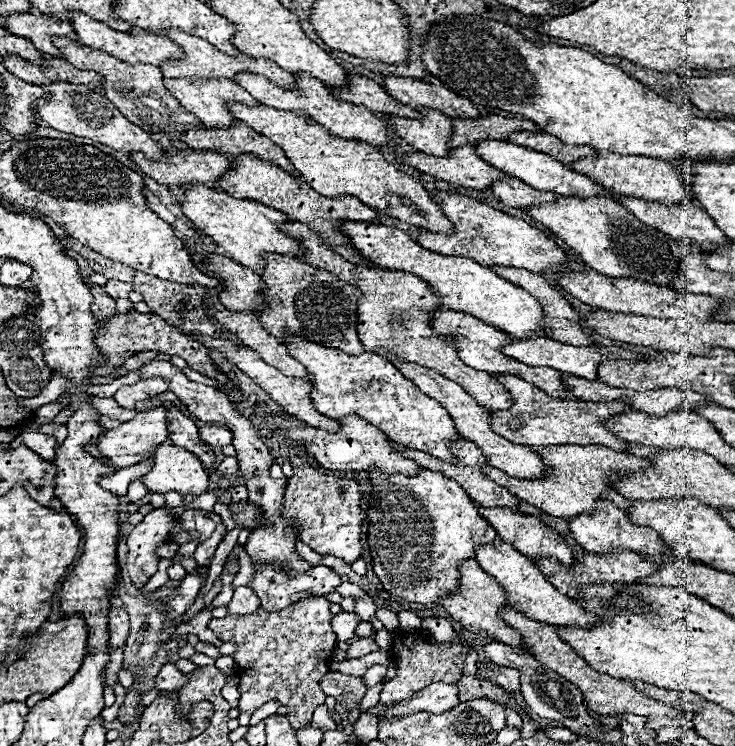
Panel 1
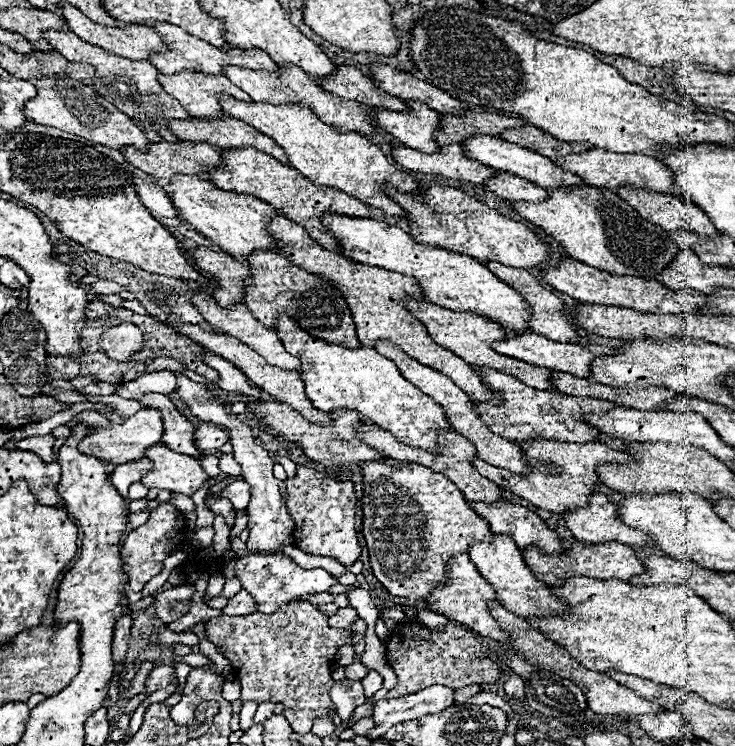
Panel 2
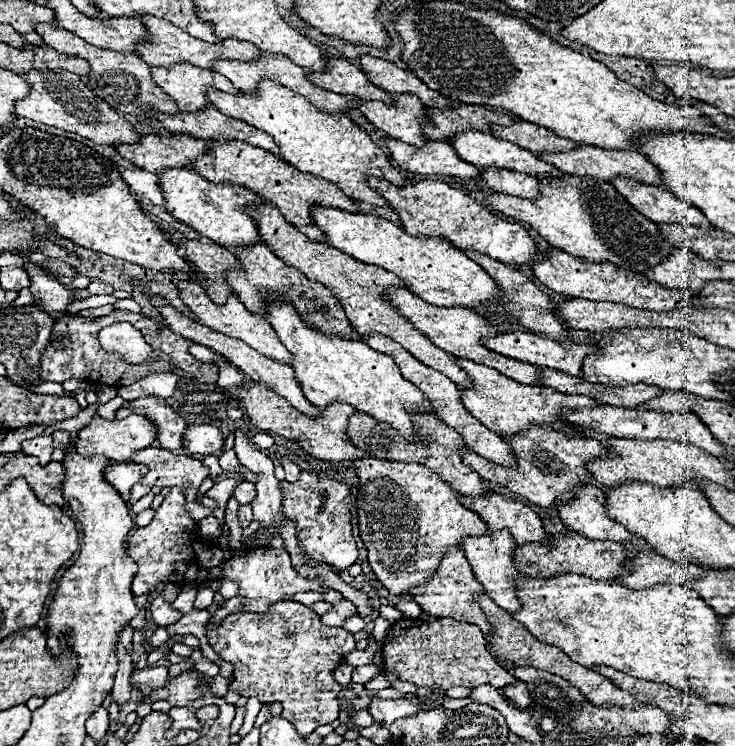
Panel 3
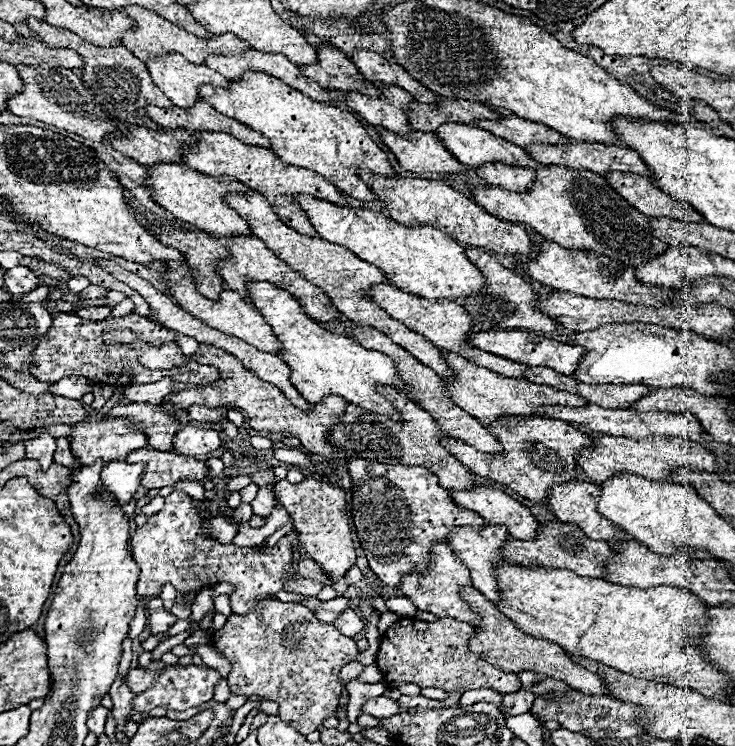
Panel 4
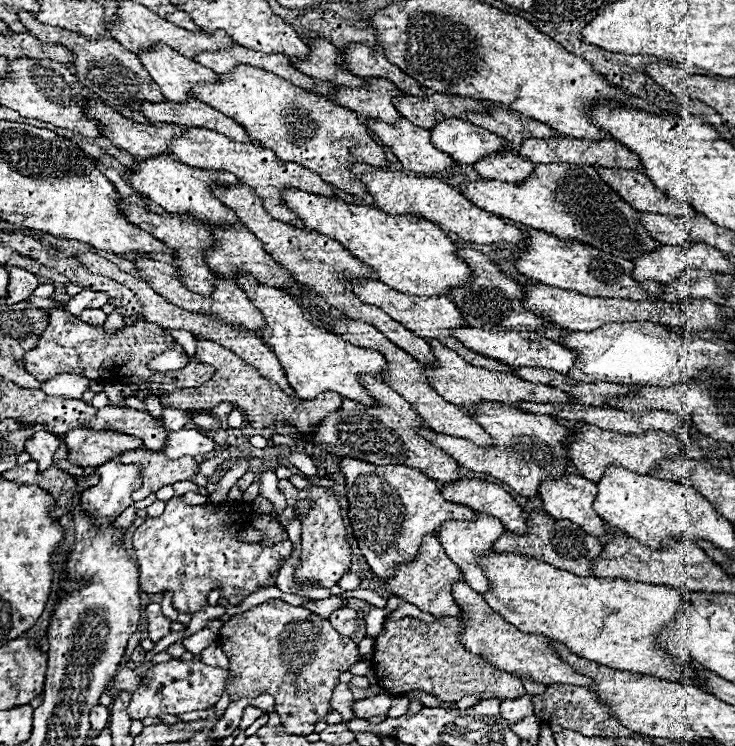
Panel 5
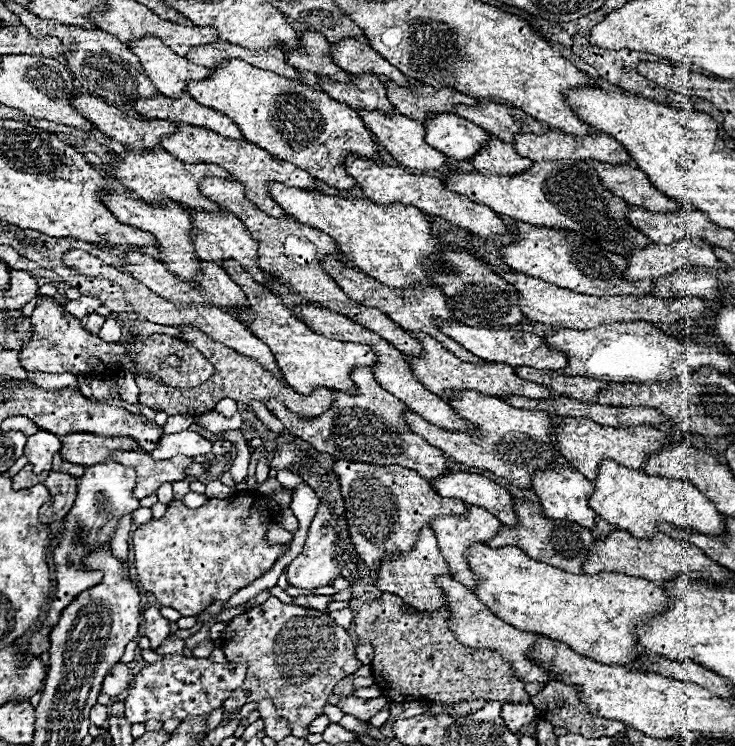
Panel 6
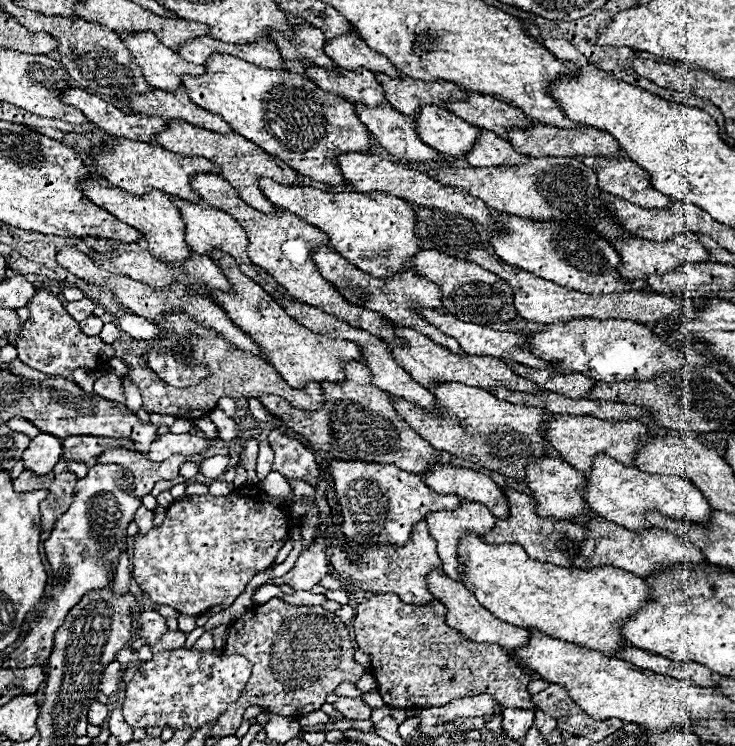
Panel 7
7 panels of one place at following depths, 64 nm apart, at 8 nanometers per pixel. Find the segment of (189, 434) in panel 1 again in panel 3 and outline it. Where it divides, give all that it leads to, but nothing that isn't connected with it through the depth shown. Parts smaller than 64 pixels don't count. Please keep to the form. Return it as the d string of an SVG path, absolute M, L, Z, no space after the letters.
M140 398L130 402L130 410L136 414L144 414L156 422L156 442L160 448L166 450L180 450L182 448L182 434L186 422L166 404L164 398Z

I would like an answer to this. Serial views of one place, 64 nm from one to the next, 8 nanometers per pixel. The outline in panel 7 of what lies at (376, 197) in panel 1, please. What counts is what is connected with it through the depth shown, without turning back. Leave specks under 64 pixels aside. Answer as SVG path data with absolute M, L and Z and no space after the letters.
M214 54L204 64L204 68L206 68L206 72L200 78L192 78L190 74L186 74L182 78L182 86L186 88L190 100L196 106L222 116L236 134L254 142L268 154L284 160L298 174L308 176L318 182L332 184L332 186L346 184L344 176L340 174L340 170L334 164L336 156L346 154L346 152L366 152L368 140L370 140L368 130L356 118L354 106L350 102L346 102L344 98L340 98L332 92L320 90L320 86L316 86L312 80L308 80L302 74L296 74L292 70L268 70L268 68L254 66L250 62L244 62L244 60L228 56L228 54Z

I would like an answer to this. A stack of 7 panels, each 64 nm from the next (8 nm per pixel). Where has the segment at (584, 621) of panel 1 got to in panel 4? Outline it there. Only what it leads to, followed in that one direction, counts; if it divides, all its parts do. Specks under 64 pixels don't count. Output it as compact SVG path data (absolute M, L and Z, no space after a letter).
M490 522L484 524L484 528L480 530L472 530L470 526L456 526L456 530L452 530L452 534L448 536L448 546L450 550L460 558L460 562L464 562L464 566L468 566L470 570L470 578L472 578L472 586L476 590L480 590L488 600L498 602L500 600L500 592L496 586L496 578L494 578L494 562L500 562L500 546L502 542L510 538L508 530L504 530L504 526L492 526Z

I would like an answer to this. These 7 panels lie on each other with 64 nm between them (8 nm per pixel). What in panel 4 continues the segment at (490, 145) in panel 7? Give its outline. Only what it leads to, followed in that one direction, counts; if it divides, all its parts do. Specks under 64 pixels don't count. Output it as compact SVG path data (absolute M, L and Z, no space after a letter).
M486 162L476 168L476 174L484 178L488 184L496 184L514 192L528 190L536 178L536 170L532 168L522 168L502 162Z

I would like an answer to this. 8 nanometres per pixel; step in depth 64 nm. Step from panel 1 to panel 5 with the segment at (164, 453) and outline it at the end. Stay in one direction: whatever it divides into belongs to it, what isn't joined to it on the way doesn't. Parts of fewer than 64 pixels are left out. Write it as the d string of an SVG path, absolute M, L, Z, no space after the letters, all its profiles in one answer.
M130 450L128 454L120 454L118 460L122 464L140 464L142 468L142 486L134 492L134 500L142 500L150 492L156 492L166 484L190 480L198 470L198 462L194 458L172 460L150 450Z

